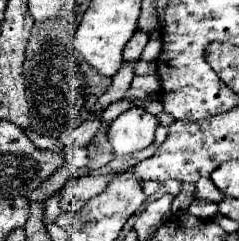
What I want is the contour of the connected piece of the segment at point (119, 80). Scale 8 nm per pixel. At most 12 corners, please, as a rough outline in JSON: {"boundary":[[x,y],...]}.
{"boundary":[[133,64],[113,76],[109,90],[97,100],[93,112],[121,100],[133,78]]}

